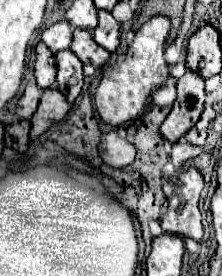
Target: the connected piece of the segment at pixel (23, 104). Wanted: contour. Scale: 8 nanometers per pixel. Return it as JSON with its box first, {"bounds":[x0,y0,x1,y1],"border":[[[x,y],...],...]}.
{"bounds":[16,82,42,120],"border":[[[28,82],[22,98],[18,100],[18,106],[16,106],[16,116],[20,120],[30,120],[32,114],[36,112],[36,106],[38,106],[38,100],[42,96],[42,90],[36,86],[36,82]]]}

